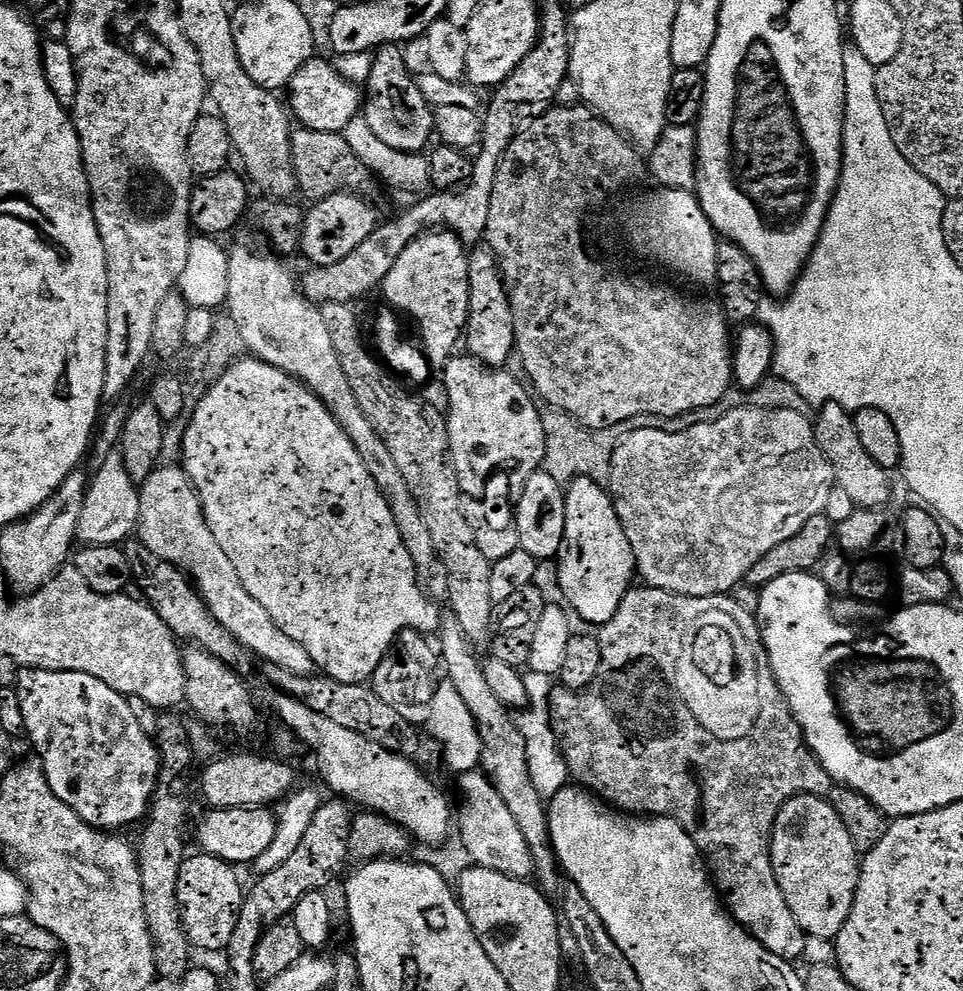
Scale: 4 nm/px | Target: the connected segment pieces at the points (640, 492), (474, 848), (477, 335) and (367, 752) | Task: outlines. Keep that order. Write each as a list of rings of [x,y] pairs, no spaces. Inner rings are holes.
[[[732,408],[725,416],[717,420],[708,420],[705,424],[692,424],[681,432],[667,432],[664,428],[640,428],[617,443],[612,455],[612,479],[610,495],[614,502],[614,510],[622,522],[622,530],[626,530],[626,538],[630,538],[630,550],[634,550],[636,570],[639,579],[647,587],[673,592],[679,596],[706,598],[731,593],[747,581],[750,570],[774,546],[786,542],[786,538],[794,538],[810,518],[823,513],[826,502],[834,487],[832,467],[822,454],[816,441],[816,430],[811,419],[807,420],[800,412],[792,408]]]
[[[480,770],[465,772],[459,777],[459,780],[458,838],[470,852],[473,865],[486,870],[498,870],[498,874],[506,874],[510,878],[528,880],[536,870],[534,854],[526,842],[526,834],[522,834],[522,826],[518,826],[518,822],[514,822],[514,814],[510,814],[510,806],[506,806],[506,802],[502,802],[502,794],[498,794],[498,790],[492,784],[492,781]]]
[[[486,246],[475,249],[468,257],[469,262],[469,316],[466,329],[467,351],[475,360],[482,361],[489,368],[503,369],[508,359],[513,359],[516,350],[516,335],[514,334],[514,314],[510,306],[508,291],[504,285],[504,279],[500,273],[500,267],[496,261],[496,255]]]
[[[283,694],[273,697],[272,708],[277,718],[301,745],[306,744],[312,748],[324,771],[325,782],[336,791],[333,793],[337,797],[353,805],[360,804],[356,806],[361,809],[390,818],[395,824],[402,825],[411,834],[413,841],[419,843],[421,840],[424,844],[443,845],[453,835],[453,805],[452,808],[448,805],[439,786],[428,777],[431,775],[421,765],[413,764],[404,756],[378,746],[378,742],[370,742],[370,738],[362,738],[362,734],[354,734],[354,730],[346,730],[330,722],[330,718],[322,718],[322,714],[310,710],[310,706],[298,698]]]

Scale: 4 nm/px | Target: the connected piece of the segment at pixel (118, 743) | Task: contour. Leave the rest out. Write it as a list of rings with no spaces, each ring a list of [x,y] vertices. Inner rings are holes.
[[[23,668],[20,669],[20,680],[16,683],[16,691],[20,694],[22,717],[25,719],[25,728],[27,730],[27,739],[32,739],[32,744],[36,747],[35,755],[41,764],[44,765],[44,772],[48,776],[50,786],[54,790],[54,794],[58,794],[58,798],[62,798],[62,802],[66,802],[66,806],[70,806],[70,810],[74,810],[74,814],[78,814],[88,823],[91,828],[99,828],[101,830],[124,830],[127,824],[136,824],[145,819],[150,811],[152,796],[156,793],[156,780],[160,776],[160,750],[156,747],[153,737],[146,734],[146,730],[142,730],[142,726],[138,726],[138,718],[134,718],[134,714],[130,711],[128,705],[128,697],[123,696],[120,692],[115,692],[110,686],[106,686],[106,682],[100,682],[98,678],[94,678],[90,674],[78,672],[51,672],[48,669],[40,668]]]

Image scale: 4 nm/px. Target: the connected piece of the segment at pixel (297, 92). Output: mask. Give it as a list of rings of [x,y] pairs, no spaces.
[[[324,58],[307,61],[294,74],[291,84],[286,88],[286,100],[297,125],[310,131],[343,133],[347,124],[361,115],[362,92],[361,89],[359,92],[334,65],[327,62]]]

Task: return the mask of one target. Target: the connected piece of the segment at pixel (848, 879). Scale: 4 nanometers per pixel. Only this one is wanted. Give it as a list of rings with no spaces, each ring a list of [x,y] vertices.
[[[822,796],[787,800],[772,831],[772,865],[794,918],[813,941],[835,941],[848,924],[860,885],[861,853],[835,803]]]

